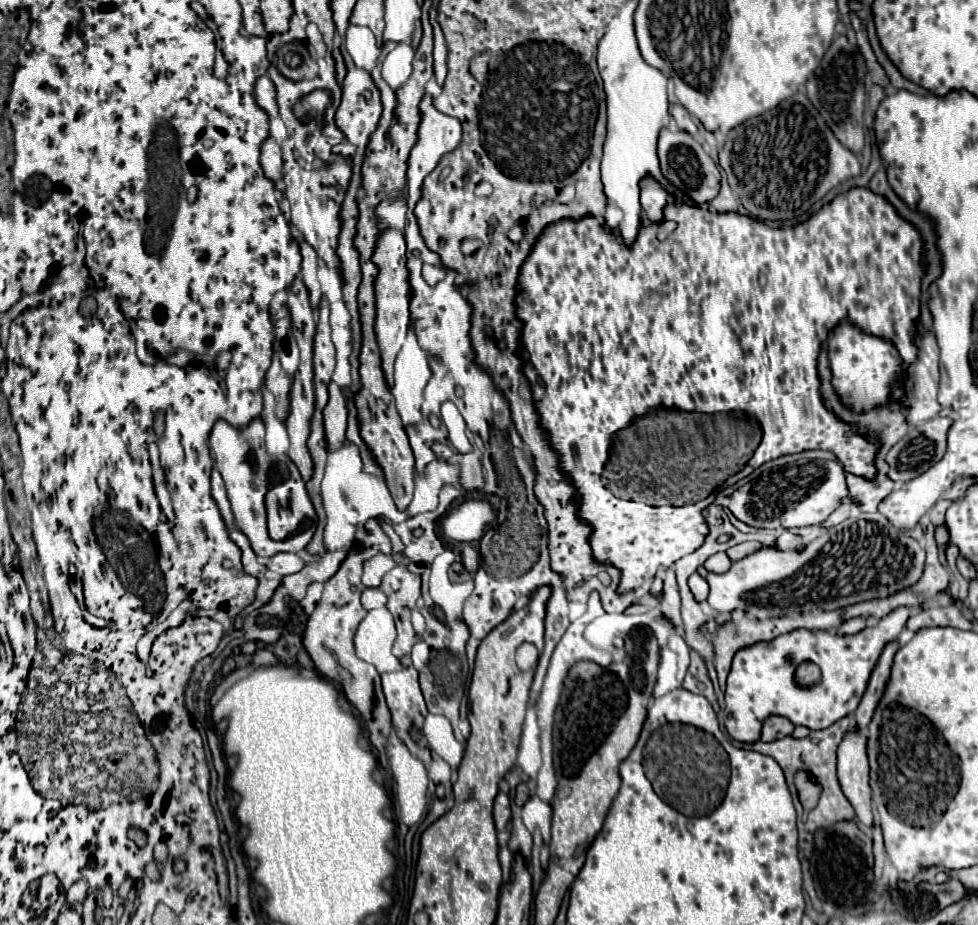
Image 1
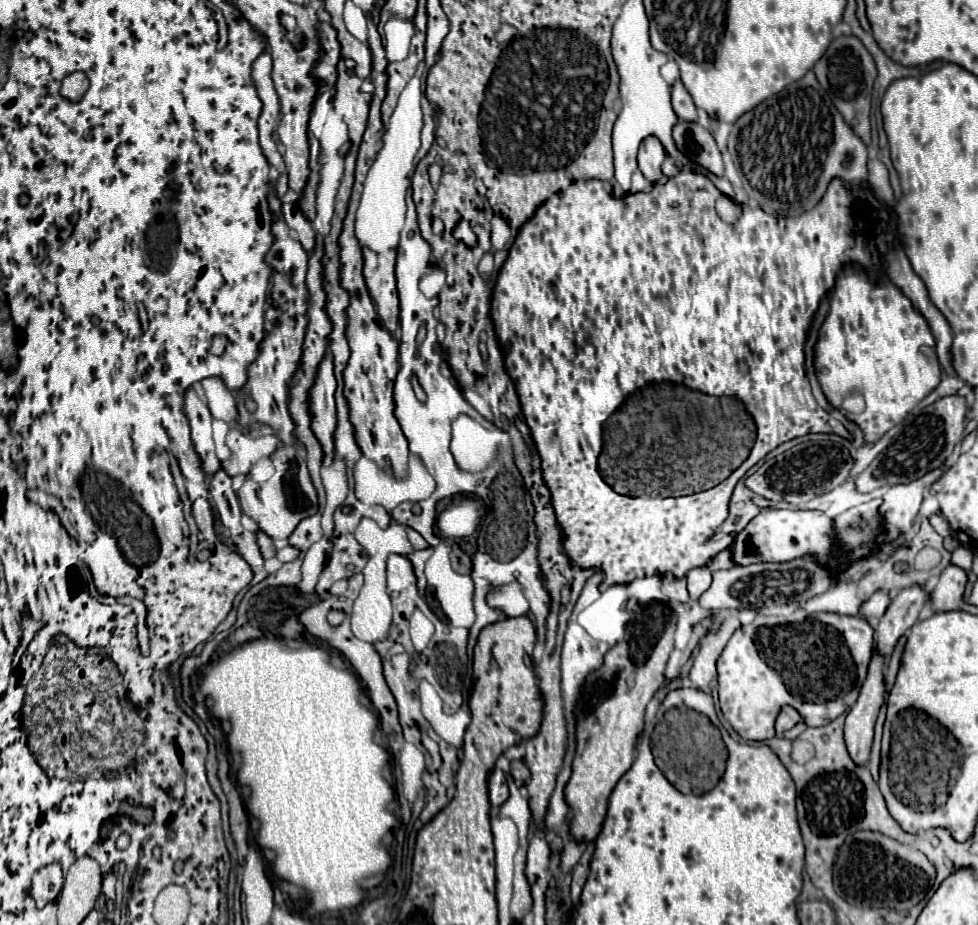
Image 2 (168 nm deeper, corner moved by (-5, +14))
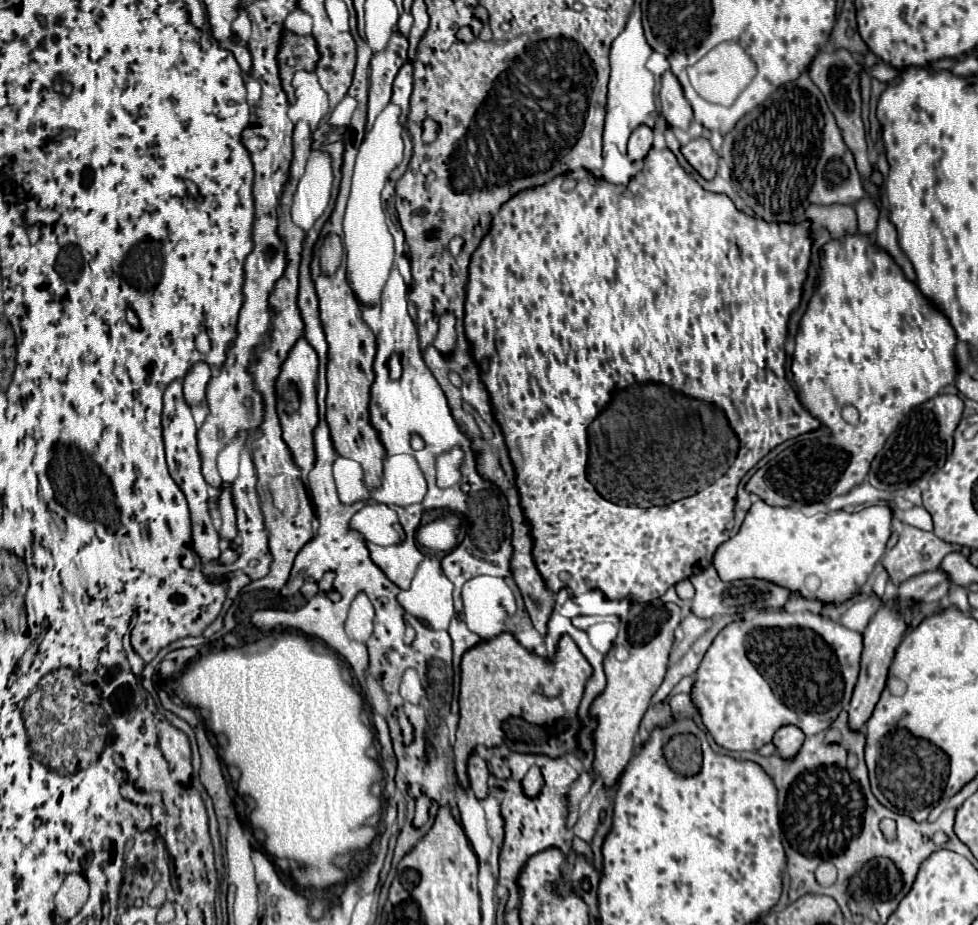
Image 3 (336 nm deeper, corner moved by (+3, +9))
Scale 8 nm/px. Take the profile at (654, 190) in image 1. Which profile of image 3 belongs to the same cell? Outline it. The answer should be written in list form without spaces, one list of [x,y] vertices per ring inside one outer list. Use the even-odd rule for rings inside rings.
[[[645,125],[637,127],[631,137],[629,137],[629,147],[627,147],[627,155],[631,161],[643,161],[645,155],[649,153],[651,149],[651,143],[653,143],[653,131]]]

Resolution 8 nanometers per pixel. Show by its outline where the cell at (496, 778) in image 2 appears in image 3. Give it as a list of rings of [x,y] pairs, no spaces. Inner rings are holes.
[[[473,753],[469,759],[469,781],[471,781],[471,791],[477,795],[477,799],[487,799],[489,777],[491,777],[491,771],[487,763],[477,753]]]

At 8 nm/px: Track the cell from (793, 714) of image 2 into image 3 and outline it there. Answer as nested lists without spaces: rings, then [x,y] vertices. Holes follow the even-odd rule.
[[[783,725],[775,731],[775,737],[773,737],[773,743],[777,745],[777,751],[783,755],[783,757],[791,757],[799,751],[801,743],[803,743],[805,735],[799,727],[795,725]]]

